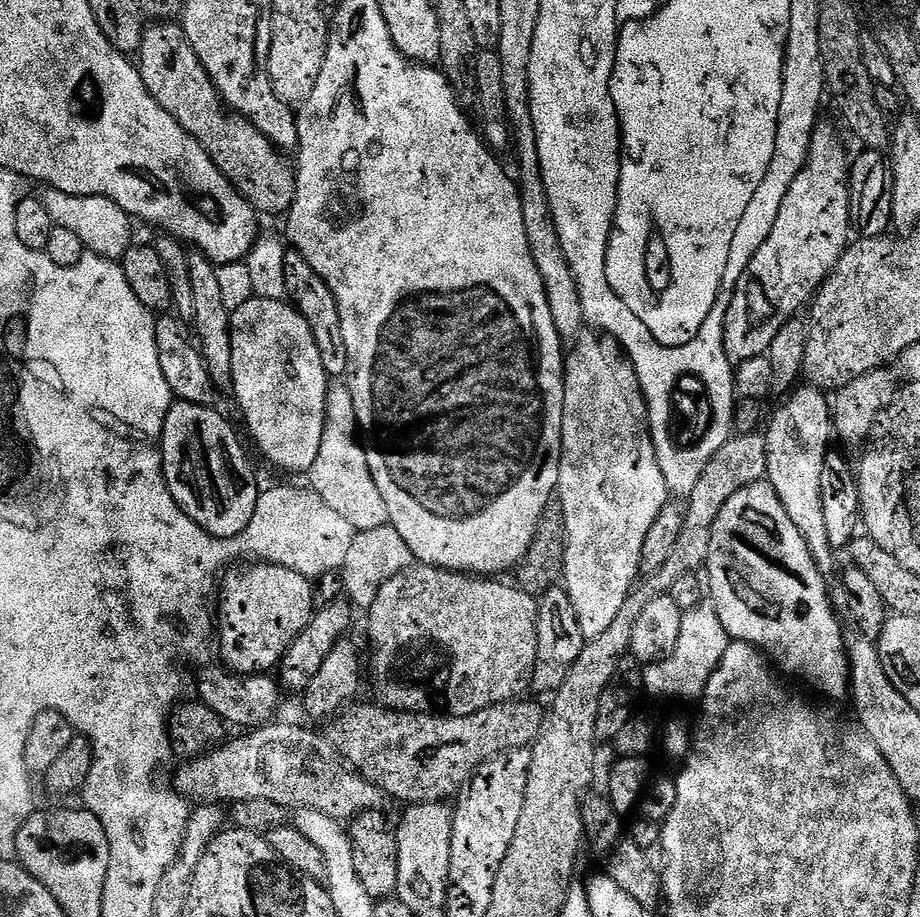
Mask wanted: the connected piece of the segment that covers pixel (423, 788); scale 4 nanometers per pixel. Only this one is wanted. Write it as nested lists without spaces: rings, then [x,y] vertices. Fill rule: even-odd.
[[[528,698],[495,704],[486,710],[478,710],[465,716],[397,712],[373,704],[360,704],[357,708],[352,706],[340,712],[331,721],[330,739],[339,748],[348,767],[370,781],[375,788],[379,788],[385,797],[393,796],[394,799],[401,800],[404,806],[451,801],[486,761],[493,760],[498,754],[532,745],[546,719],[545,709],[531,704]]]

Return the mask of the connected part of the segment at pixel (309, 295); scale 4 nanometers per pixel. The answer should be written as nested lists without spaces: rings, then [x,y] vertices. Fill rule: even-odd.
[[[288,250],[285,254],[285,276],[287,299],[293,308],[306,318],[310,330],[314,334],[314,342],[318,346],[318,354],[322,354],[322,366],[329,378],[344,378],[348,375],[348,355],[346,354],[346,338],[342,338],[342,322],[338,314],[338,302],[326,286],[326,282],[302,258],[302,254],[295,250]]]

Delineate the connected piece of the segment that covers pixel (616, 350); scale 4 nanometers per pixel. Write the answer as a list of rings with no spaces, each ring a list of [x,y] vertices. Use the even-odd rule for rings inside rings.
[[[588,330],[581,335],[580,339],[571,345],[564,361],[564,401],[562,402],[562,458],[558,470],[558,511],[564,517],[564,574],[562,587],[570,594],[570,602],[574,602],[574,614],[578,614],[578,626],[582,626],[582,634],[585,641],[598,638],[622,610],[622,602],[632,593],[638,577],[641,575],[640,555],[642,546],[645,545],[646,534],[650,531],[655,518],[661,513],[662,508],[670,503],[670,481],[662,478],[662,466],[656,457],[656,447],[652,441],[652,431],[648,428],[648,403],[644,401],[644,395],[640,389],[638,376],[634,366],[624,355],[618,341],[595,331]]]

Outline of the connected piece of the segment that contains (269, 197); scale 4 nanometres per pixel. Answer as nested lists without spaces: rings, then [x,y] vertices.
[[[153,22],[149,24],[144,35],[140,37],[138,49],[138,67],[140,77],[146,86],[146,90],[186,130],[208,151],[210,158],[222,170],[222,174],[229,182],[245,196],[256,209],[257,213],[268,216],[283,217],[291,209],[296,197],[296,169],[291,159],[287,160],[285,153],[281,149],[275,148],[269,140],[261,134],[245,116],[237,116],[235,112],[229,110],[220,95],[216,92],[214,82],[210,74],[198,62],[198,54],[190,46],[190,42],[184,36],[183,27],[176,22]]]

